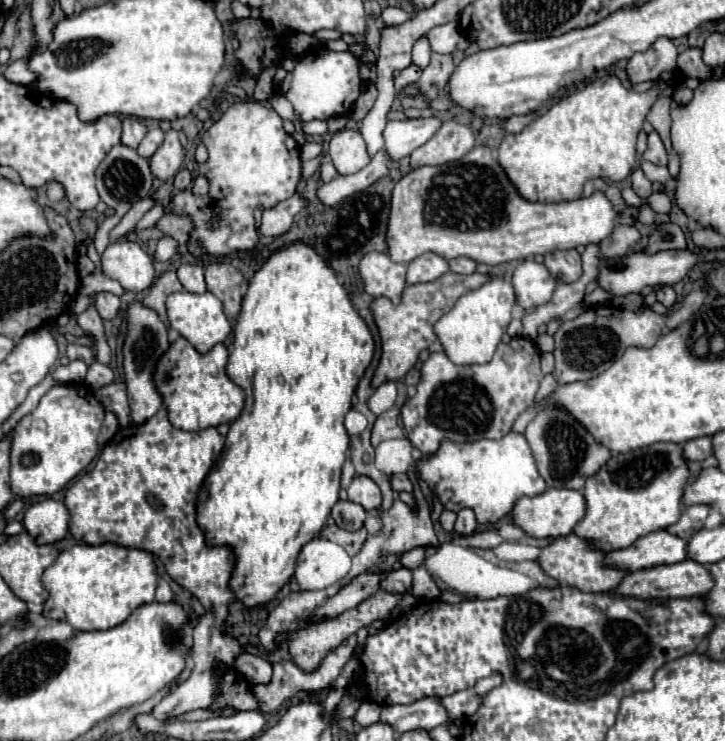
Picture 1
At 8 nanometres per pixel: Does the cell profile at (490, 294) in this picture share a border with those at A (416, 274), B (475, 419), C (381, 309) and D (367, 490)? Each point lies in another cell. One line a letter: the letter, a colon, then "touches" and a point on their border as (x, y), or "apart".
A: apart
B: touches (471, 363)
C: touches (455, 303)
D: apart

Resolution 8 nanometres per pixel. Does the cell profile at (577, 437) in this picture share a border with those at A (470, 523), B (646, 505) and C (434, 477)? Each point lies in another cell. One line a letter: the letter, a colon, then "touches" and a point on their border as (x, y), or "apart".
A: apart
B: touches (596, 472)
C: touches (534, 460)

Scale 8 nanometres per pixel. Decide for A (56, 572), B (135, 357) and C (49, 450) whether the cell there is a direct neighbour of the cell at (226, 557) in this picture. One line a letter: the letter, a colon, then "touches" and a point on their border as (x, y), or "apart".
A: touches (119, 544)
B: touches (149, 417)
C: touches (84, 470)

